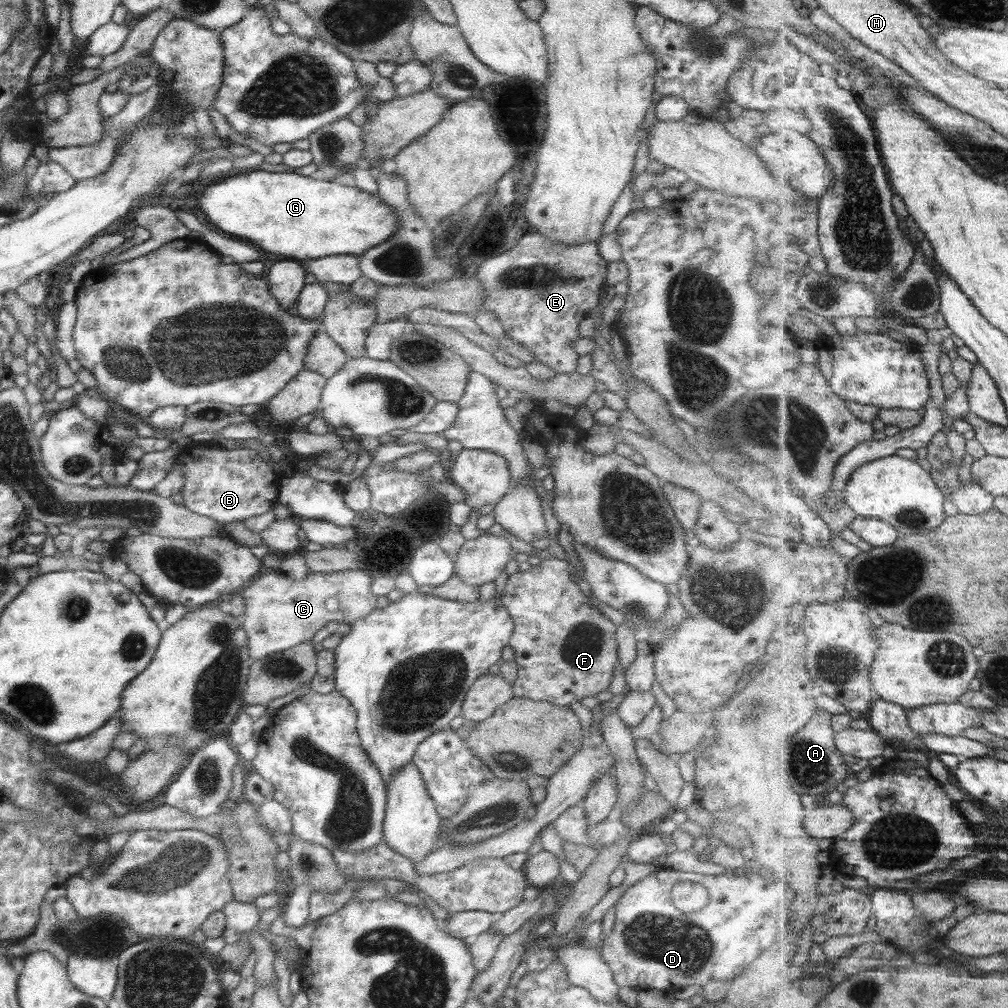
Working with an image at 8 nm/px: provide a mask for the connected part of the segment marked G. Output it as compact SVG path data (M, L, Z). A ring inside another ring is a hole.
M258 168L237 172L229 178L214 182L200 189L197 204L205 214L209 224L224 234L239 240L251 242L265 252L279 254L296 262L315 260L324 256L353 254L358 256L387 239L397 230L398 216L387 203L376 195L346 185L329 182L313 175L303 176L296 173L262 171Z

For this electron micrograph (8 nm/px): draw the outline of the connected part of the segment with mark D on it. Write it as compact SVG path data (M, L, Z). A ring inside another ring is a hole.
M659 869L644 876L629 886L614 902L615 923L611 934L602 936L599 945L600 958L612 972L615 985L629 987L633 990L659 990L672 994L677 989L697 985L703 987L707 982L729 982L737 976L749 962L755 960L763 950L767 950L779 932L787 936L791 928L791 894L790 884L771 882L767 890L763 890L763 878L758 874L707 875L694 872L679 872L671 869ZM679 881L689 881L704 886L707 891L707 904L689 914L681 914L670 899L673 884Z

